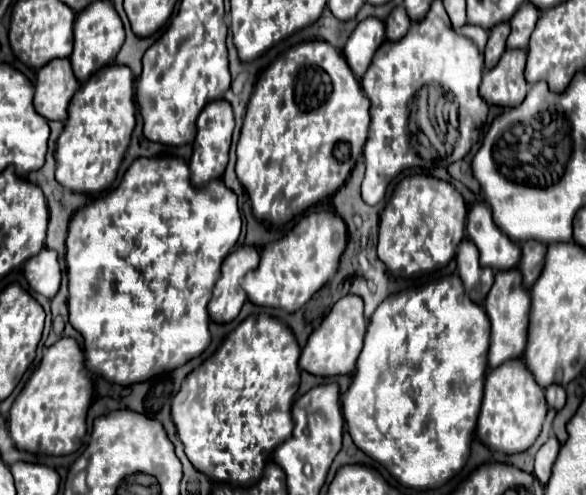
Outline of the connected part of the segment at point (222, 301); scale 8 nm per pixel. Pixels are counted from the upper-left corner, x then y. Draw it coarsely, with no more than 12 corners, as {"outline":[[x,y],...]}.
{"outline":[[239,247],[225,257],[207,311],[229,323],[247,299],[241,279],[259,251]]}

